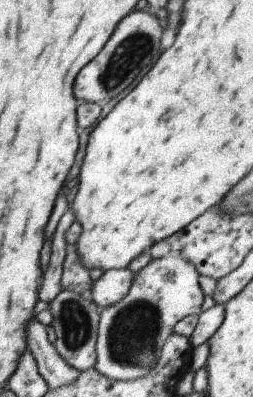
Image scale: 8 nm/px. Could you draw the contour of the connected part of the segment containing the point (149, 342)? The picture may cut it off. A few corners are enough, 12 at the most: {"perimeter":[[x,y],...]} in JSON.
{"perimeter":[[151,259],[127,295],[99,309],[93,367],[145,375],[185,316],[200,314],[198,271]]}

